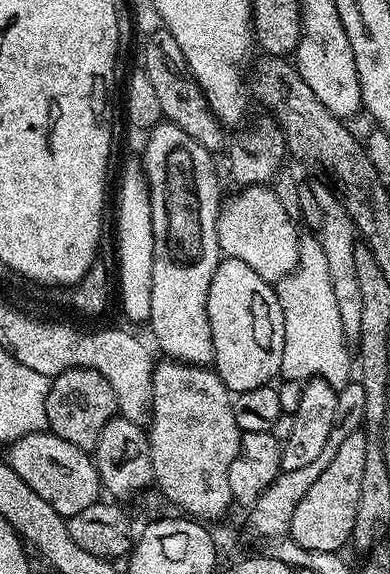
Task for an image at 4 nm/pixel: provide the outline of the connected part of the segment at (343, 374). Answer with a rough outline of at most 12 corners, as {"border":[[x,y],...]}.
{"border":[[300,238],[275,285],[285,324],[280,376],[338,390],[355,357],[327,255]]}

